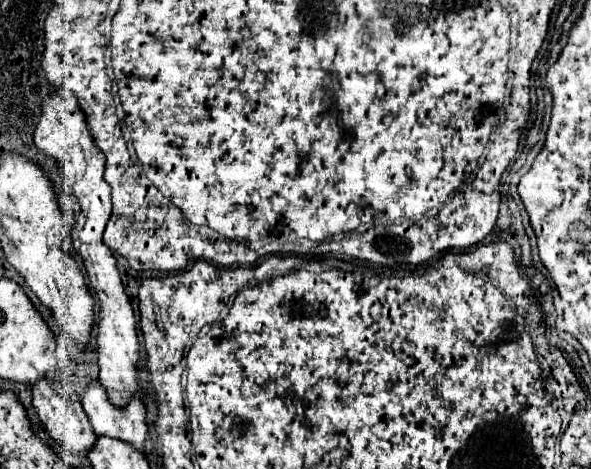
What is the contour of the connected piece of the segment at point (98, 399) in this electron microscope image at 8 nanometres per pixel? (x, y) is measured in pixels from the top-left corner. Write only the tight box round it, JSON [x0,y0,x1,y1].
[81,379,149,449]

